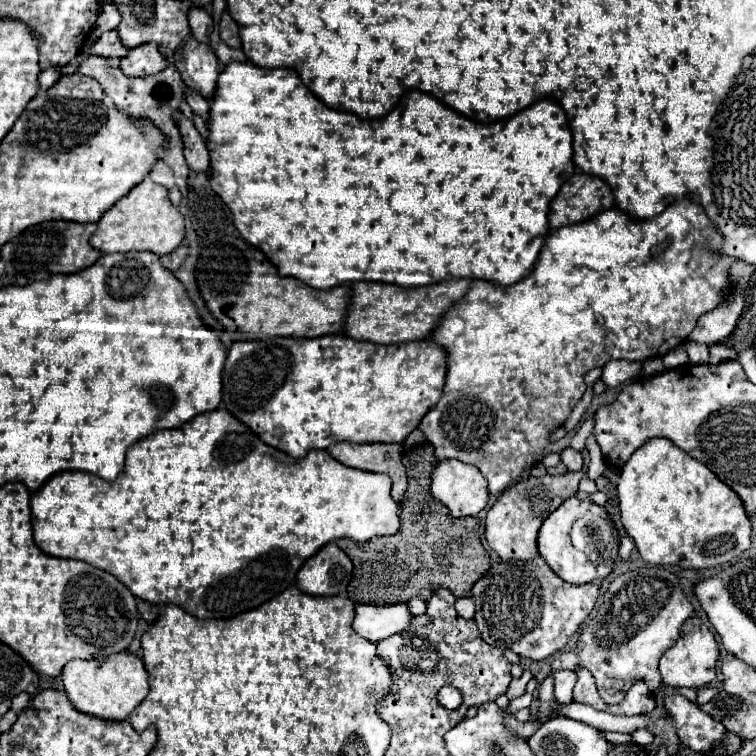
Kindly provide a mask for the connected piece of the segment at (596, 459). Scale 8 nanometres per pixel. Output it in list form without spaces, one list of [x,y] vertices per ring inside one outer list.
[[[590,436],[590,438],[586,440],[586,446],[588,446],[588,450],[590,450],[590,462],[588,462],[588,466],[586,466],[586,476],[588,476],[590,480],[596,480],[596,478],[600,478],[600,476],[604,474],[604,456],[602,456],[602,452],[600,452],[594,436]]]

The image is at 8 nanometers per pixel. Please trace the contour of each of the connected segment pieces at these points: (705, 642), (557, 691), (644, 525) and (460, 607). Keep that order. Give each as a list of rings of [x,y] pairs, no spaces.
[[[692,616],[682,626],[682,632],[680,632],[680,638],[676,640],[676,644],[668,652],[664,652],[660,658],[662,682],[666,686],[676,686],[676,688],[680,688],[680,686],[688,686],[694,690],[702,688],[716,678],[718,658],[720,658],[720,650],[714,640],[714,634],[702,624],[702,620],[698,616]]]
[[[558,670],[552,672],[554,676],[554,696],[560,704],[570,704],[572,702],[572,690],[576,684],[576,674],[572,670]]]
[[[656,438],[642,444],[620,472],[622,524],[646,562],[700,570],[722,566],[748,550],[750,518],[742,500],[708,466],[680,452],[670,440]]]
[[[470,596],[456,600],[456,612],[460,612],[460,616],[472,618],[474,616],[474,610],[476,610],[476,606],[472,604],[472,598]]]

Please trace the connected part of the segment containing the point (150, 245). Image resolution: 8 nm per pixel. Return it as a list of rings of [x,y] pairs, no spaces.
[[[150,178],[134,186],[128,196],[120,198],[100,220],[98,230],[90,238],[90,244],[102,254],[108,252],[130,252],[130,250],[150,250],[158,256],[174,252],[184,242],[184,218],[178,208],[170,202],[168,190]]]

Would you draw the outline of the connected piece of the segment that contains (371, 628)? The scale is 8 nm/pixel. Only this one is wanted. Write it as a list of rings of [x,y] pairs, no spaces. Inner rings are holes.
[[[406,602],[392,604],[392,606],[372,606],[372,604],[358,604],[354,630],[364,636],[366,640],[380,642],[388,636],[404,632],[412,624],[412,612]]]

